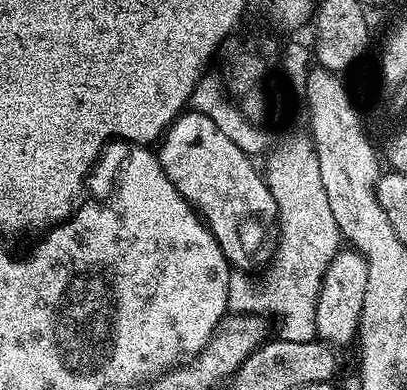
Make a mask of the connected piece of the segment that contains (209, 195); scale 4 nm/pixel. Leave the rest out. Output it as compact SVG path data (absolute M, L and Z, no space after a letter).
M194 111L175 118L157 152L175 189L197 210L217 239L228 265L236 270L266 266L273 253L273 241L267 238L259 213L277 214L277 203L267 186L266 176L255 170L256 162L237 147L213 119Z

